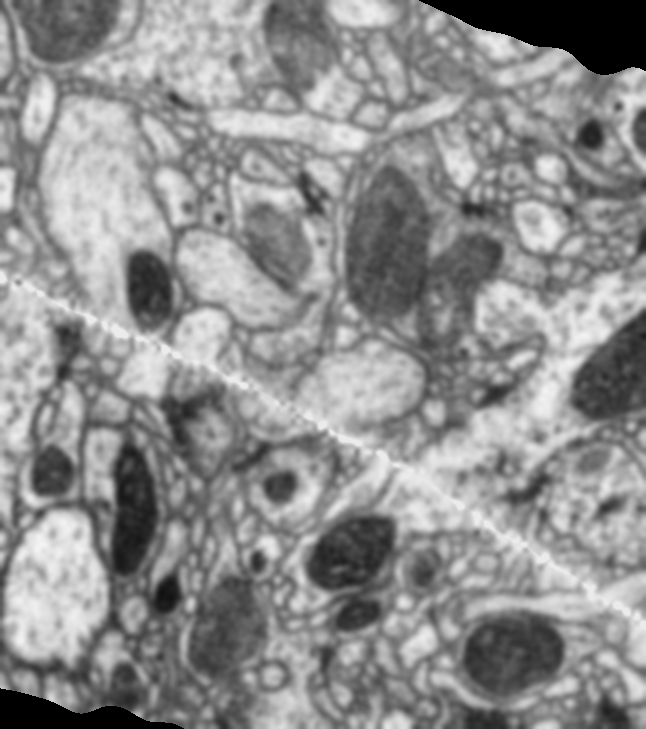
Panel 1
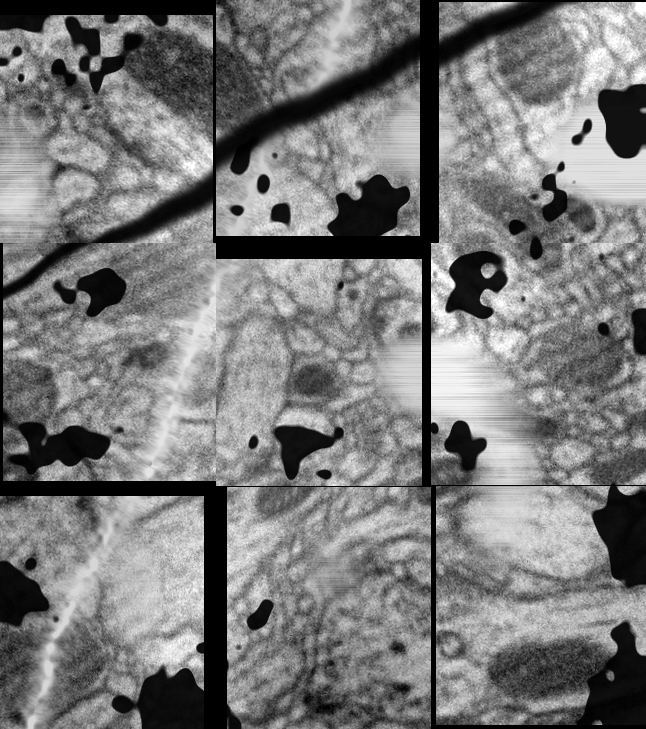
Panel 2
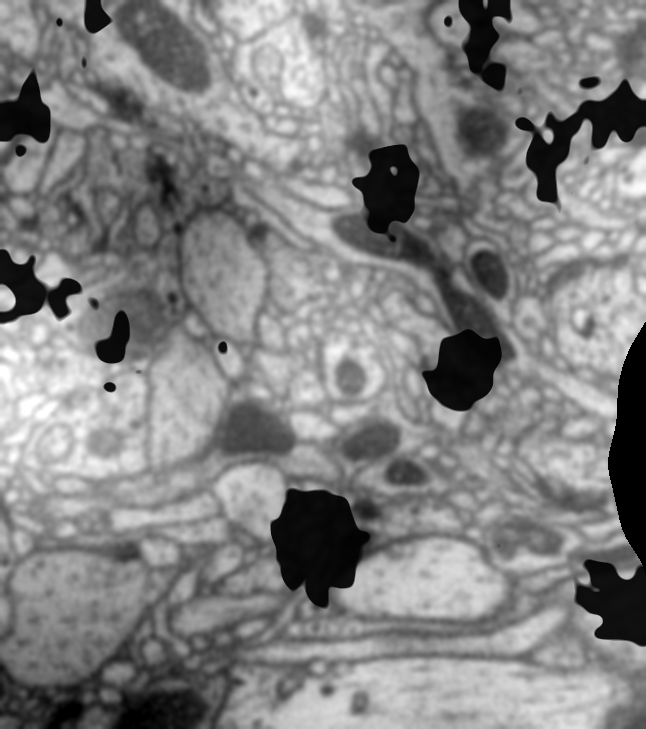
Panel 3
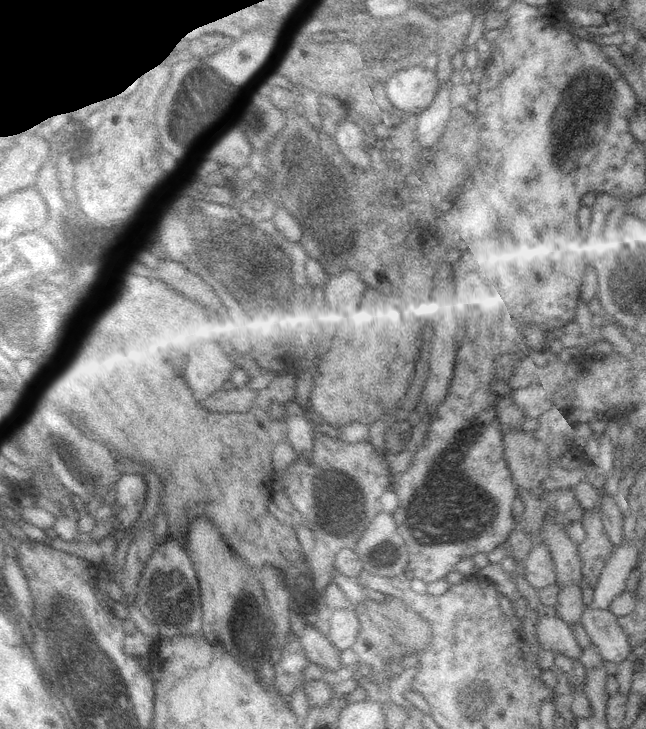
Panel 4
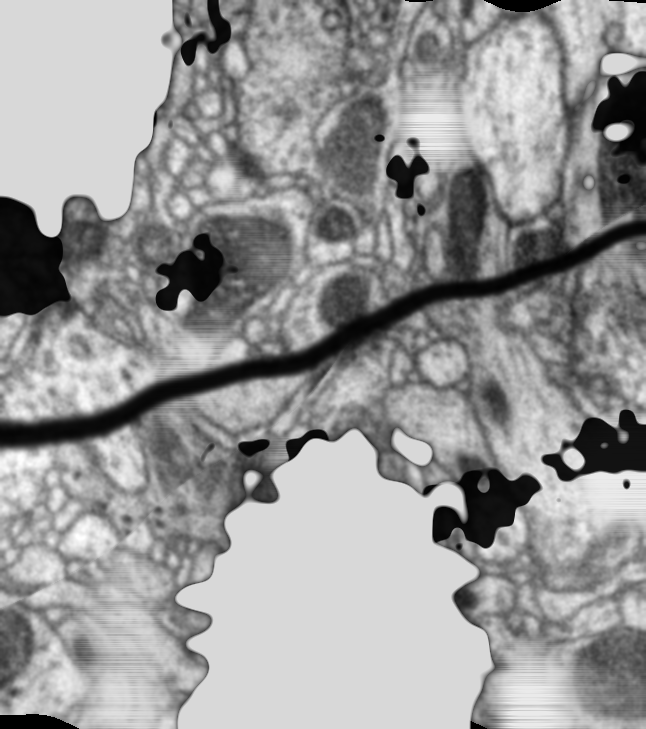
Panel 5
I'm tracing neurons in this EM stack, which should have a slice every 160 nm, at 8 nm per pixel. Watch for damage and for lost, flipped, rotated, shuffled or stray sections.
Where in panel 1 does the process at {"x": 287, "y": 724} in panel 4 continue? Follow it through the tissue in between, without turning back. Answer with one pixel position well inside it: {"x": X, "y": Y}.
{"x": 55, "y": 595}

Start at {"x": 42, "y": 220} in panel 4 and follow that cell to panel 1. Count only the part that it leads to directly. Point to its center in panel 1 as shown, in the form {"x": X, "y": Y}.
{"x": 65, "y": 4}

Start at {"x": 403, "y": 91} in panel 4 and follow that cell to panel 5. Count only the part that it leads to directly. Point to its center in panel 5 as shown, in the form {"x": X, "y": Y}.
{"x": 95, "y": 537}

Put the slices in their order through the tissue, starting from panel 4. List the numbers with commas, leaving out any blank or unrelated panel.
4, 5, 1, 2, 3

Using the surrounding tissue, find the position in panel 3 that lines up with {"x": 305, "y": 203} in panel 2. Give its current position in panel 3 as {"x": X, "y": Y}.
{"x": 235, "y": 260}

